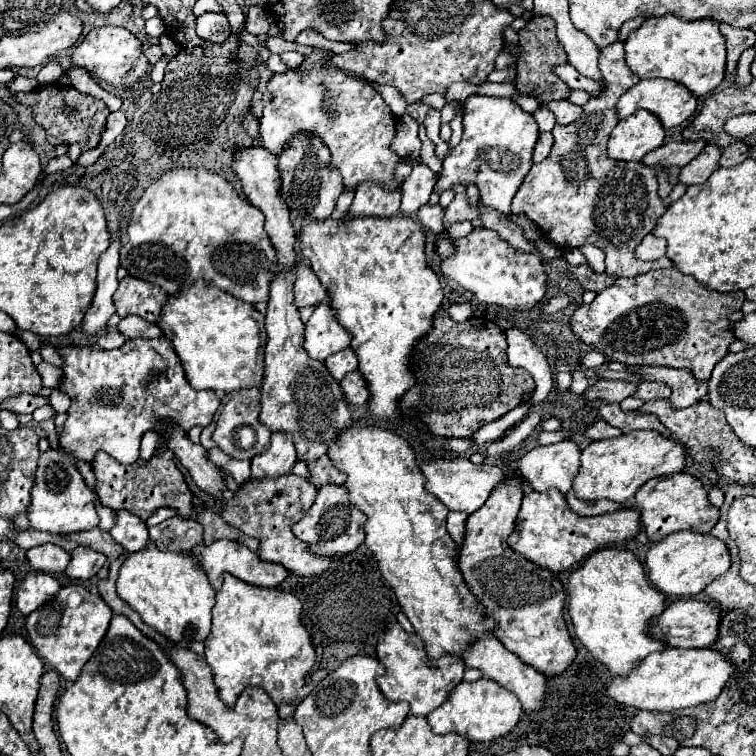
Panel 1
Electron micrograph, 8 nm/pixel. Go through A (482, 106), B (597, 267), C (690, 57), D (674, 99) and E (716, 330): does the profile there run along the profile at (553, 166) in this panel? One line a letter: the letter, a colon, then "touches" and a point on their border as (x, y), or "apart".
A: touches (519, 187)
B: touches (599, 249)
C: touches (627, 63)
D: touches (621, 96)
E: touches (631, 276)

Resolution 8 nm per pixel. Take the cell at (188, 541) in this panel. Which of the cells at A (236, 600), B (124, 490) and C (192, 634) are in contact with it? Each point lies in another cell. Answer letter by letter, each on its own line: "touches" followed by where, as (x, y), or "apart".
A: apart
B: touches (184, 518)
C: touches (165, 550)

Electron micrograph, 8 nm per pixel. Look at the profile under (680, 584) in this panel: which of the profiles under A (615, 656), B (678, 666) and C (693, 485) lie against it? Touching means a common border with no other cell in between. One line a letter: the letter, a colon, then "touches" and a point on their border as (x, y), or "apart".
A: touches (651, 582)
B: apart
C: touches (678, 531)

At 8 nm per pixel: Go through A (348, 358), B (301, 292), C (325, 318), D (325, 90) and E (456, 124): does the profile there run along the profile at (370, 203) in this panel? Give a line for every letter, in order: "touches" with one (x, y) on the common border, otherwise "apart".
A: apart
B: apart
C: apart
D: touches (377, 184)
E: apart

